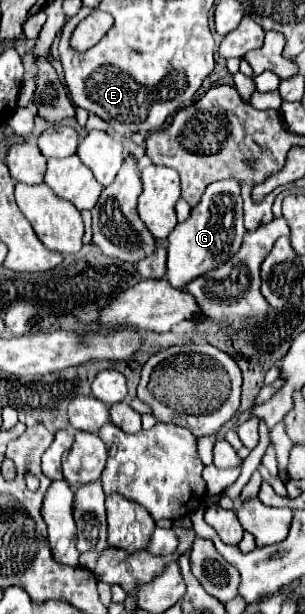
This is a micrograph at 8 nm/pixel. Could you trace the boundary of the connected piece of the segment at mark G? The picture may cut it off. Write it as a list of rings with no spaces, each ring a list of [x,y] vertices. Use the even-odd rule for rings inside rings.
[[[219,180],[205,188],[201,202],[191,208],[191,216],[179,222],[167,238],[167,282],[173,288],[185,288],[197,276],[227,262],[241,248],[245,236],[243,200],[235,180]]]

